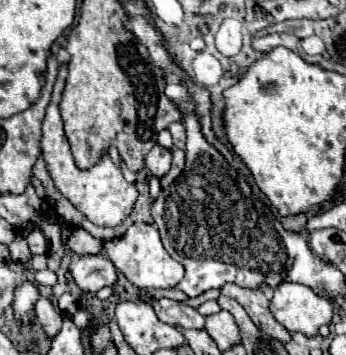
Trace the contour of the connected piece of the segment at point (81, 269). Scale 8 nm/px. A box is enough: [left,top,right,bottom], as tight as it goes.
[71,255,117,293]

